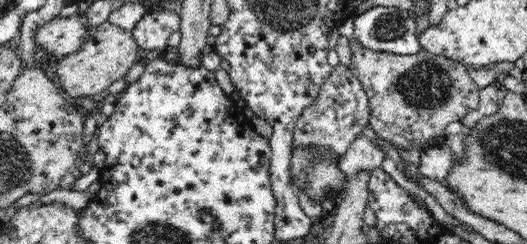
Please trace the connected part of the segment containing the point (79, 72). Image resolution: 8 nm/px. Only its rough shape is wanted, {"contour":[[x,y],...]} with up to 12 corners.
{"contour":[[108,21],[56,67],[62,92],[101,93],[141,54],[131,31]]}

